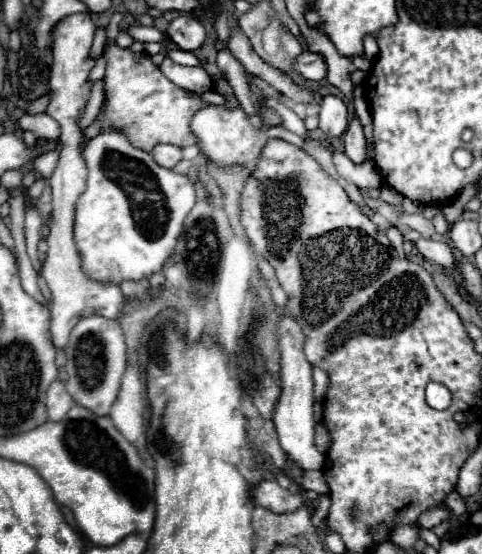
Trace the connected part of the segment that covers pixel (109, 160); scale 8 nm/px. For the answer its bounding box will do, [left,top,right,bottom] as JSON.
[75,129,195,285]

